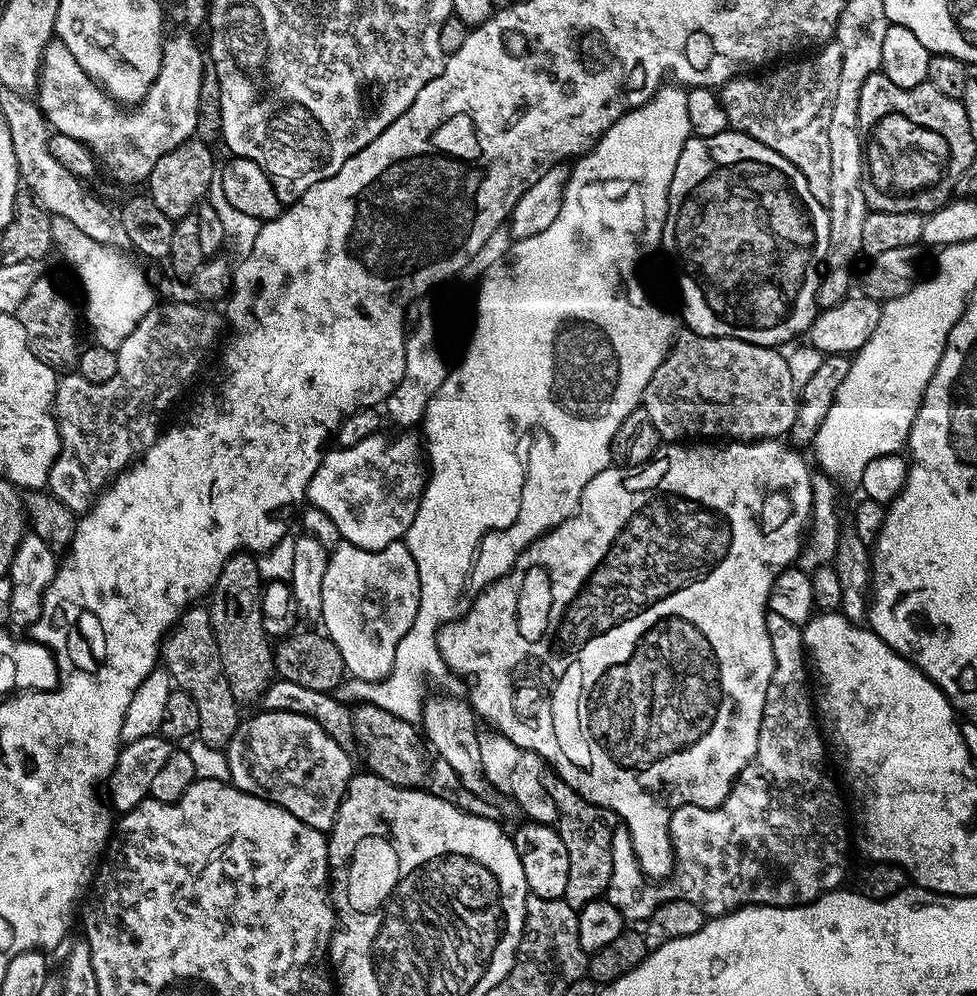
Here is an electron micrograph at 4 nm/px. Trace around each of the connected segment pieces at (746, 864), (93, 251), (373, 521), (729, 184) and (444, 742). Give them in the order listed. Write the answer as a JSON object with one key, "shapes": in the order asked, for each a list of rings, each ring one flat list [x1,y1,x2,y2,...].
{"shapes":[[[769,612,766,618,766,630,770,634,770,646,774,646,774,674,766,692,758,748,746,770,742,770,732,785,730,794,716,808,684,804,681,808,672,809,668,827,674,857,674,875,671,879,663,886,649,882,632,849,632,835,628,829,620,826,612,833,612,869,606,898,624,915,625,921,647,920,648,915,664,900,694,902,708,918,724,916,749,904,793,908,817,900,827,892,835,892,843,885,840,883,848,868,850,832,848,836,844,820,831,794,820,785,824,780,826,740,814,715,814,696,810,691,810,668,806,663,804,634,801,625,773,612]],[[51,215,53,245,62,248,72,262,84,292,86,318,93,341,104,349,116,351,138,324,155,307,154,290,142,269,124,260,111,245,100,243,83,234,63,216]],[[380,434,362,438,349,448,339,446,325,451,320,458,318,470,314,470,314,478,308,480,306,500,311,507,322,510,338,526,338,534,345,544,353,544,366,550,382,550,386,546,403,541,410,530,410,522,414,522,414,514,418,514,420,499,424,493,426,479,426,456,422,444,412,434,396,434,393,440,384,441]],[[729,130,713,136,689,136,686,146,682,146,682,154,678,154,678,166,674,166,674,178,668,191,668,213,664,219,663,251,668,251,672,259,672,272,676,275,676,292,680,295,680,316,684,319,683,327,689,332,697,332,703,336,725,336,738,338,751,344,761,344,767,348,787,345,796,335,807,333,813,317,818,312,816,291,820,285,822,269,828,258,830,242,830,218,825,205,810,194,810,186,806,186,806,178,782,154,770,150,753,136,744,132]],[[429,695,424,701,422,713,422,732,430,745,431,751,442,762,457,771,462,778,462,784,476,796,485,798,493,795,494,789,489,784,482,770,482,757,478,751,478,738,481,729,478,725,478,717,471,705,465,699,459,700,456,696,432,696]]]}

